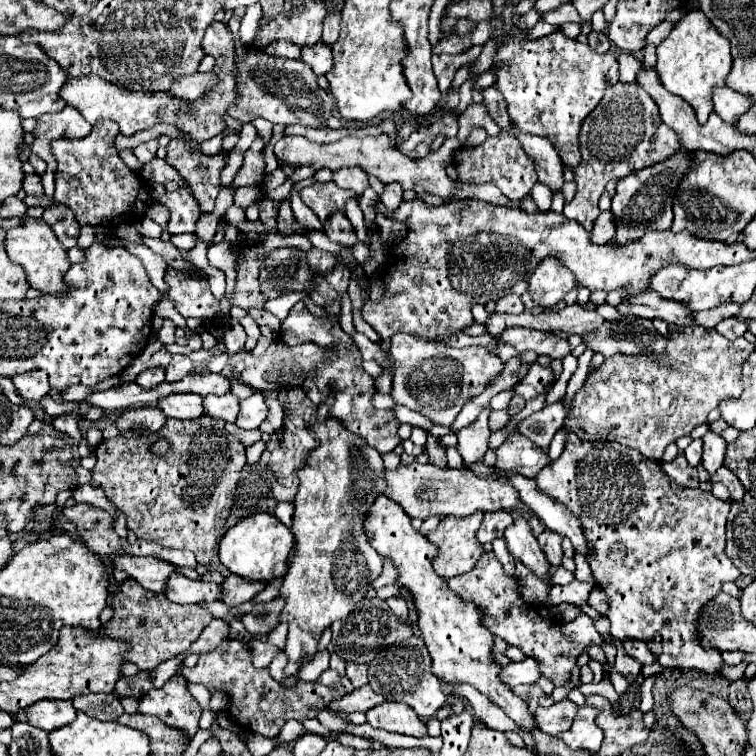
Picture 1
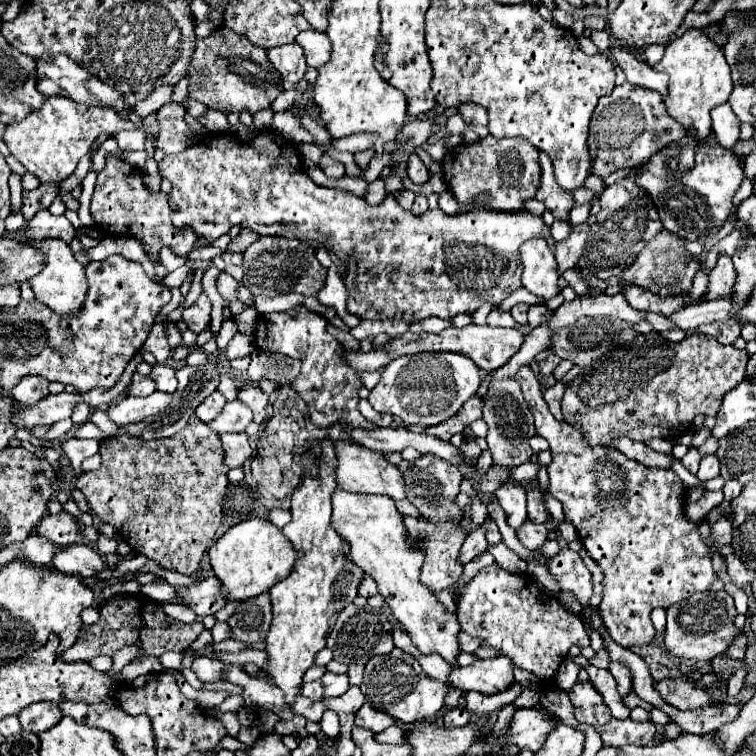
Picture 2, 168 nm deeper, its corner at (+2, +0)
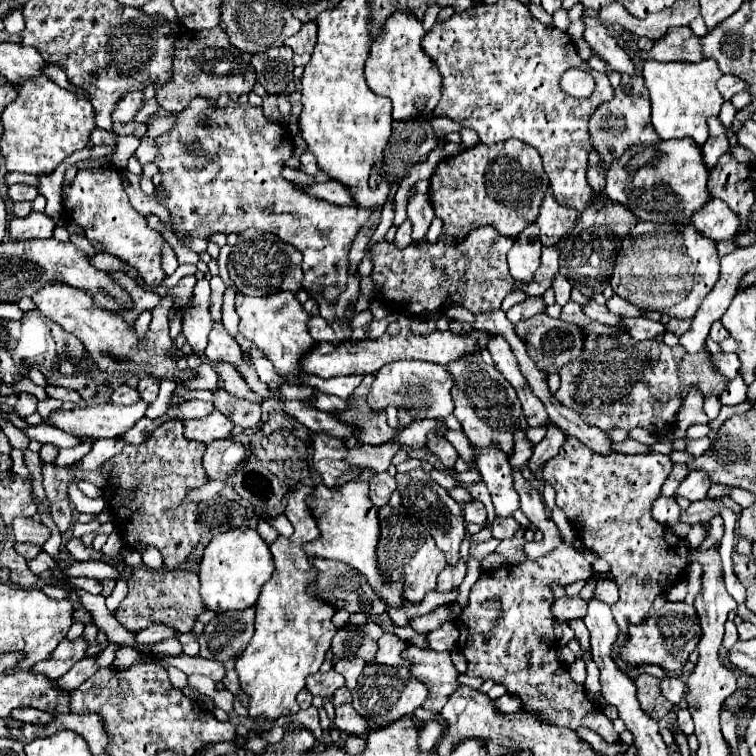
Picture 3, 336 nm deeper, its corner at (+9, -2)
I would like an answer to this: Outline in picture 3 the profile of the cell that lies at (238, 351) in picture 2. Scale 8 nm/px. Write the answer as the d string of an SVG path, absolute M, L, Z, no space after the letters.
M236 287L226 289L224 305L222 305L222 325L230 337L236 337L238 333L238 315L234 311L234 297L236 297Z

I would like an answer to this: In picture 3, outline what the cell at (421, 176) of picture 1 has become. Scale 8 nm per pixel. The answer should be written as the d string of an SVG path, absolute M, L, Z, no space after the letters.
M404 221L400 227L398 227L398 233L396 233L396 239L394 239L394 243L398 243L400 247L404 247L404 245L408 245L408 243L412 243L412 229L410 229L412 225L408 223L408 221Z

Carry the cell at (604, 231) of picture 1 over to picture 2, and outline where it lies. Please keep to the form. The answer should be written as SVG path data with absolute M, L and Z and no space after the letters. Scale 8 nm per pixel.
M581 225L571 227L571 233L565 241L559 241L555 245L555 257L557 257L557 267L559 275L563 275L567 269L573 269L587 245L587 231L581 229Z

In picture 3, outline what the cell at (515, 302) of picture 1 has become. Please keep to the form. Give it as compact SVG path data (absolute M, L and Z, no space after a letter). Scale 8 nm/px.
M528 297L526 301L514 305L514 307L506 313L506 317L510 319L510 323L518 323L518 321L524 321L524 319L528 319L528 317L532 317L532 315L542 313L544 307L546 307L546 305L544 305L542 297Z

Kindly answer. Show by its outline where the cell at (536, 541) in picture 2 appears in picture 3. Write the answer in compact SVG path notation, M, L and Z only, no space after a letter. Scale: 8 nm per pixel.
M508 517L508 519L494 519L492 523L492 537L496 539L510 539L514 537L520 529L524 529L514 517Z

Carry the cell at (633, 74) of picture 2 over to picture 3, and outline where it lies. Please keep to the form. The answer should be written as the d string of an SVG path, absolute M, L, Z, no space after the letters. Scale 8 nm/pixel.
M584 17L584 25L586 25L584 39L590 43L594 53L606 63L610 71L618 71L620 75L630 75L630 77L640 75L630 55L618 45L614 35L596 17Z

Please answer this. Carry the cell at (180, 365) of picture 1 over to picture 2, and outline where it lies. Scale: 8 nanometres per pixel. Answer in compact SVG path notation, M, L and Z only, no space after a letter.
M155 365L151 371L151 379L155 381L157 391L163 391L163 393L173 393L177 387L175 371L167 365Z

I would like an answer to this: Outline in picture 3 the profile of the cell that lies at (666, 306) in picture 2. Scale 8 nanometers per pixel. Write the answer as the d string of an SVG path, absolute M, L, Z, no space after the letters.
M612 295L612 297L608 299L606 307L608 307L612 313L622 315L622 317L642 317L642 311L640 311L640 309L636 309L634 305L630 305L628 301L624 301L624 299L618 297L618 295Z

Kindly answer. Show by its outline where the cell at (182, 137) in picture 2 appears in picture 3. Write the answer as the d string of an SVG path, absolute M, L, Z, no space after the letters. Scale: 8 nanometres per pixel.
M148 135L140 137L140 147L136 149L136 159L144 165L144 163L154 161L154 159L156 159L156 155L158 155L158 147L156 147L154 139L152 139L152 137L148 137Z

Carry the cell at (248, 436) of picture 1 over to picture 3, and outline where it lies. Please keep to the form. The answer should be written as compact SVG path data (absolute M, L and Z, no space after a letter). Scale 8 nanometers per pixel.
M220 439L208 443L202 465L210 479L226 481L230 471L234 471L244 461L244 457L246 457L246 449L242 443L232 439Z

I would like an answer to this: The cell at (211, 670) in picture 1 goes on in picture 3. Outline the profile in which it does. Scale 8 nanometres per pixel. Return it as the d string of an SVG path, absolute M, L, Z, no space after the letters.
M334 669L328 673L314 673L306 681L306 689L312 695L322 695L322 697L330 697L342 685L344 685L344 677L340 673L336 673Z

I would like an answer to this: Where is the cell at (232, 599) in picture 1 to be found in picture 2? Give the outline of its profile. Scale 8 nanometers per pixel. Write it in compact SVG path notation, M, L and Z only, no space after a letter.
M205 577L191 587L179 587L177 597L199 617L213 615L227 603L227 599L221 595L221 583L217 577Z

